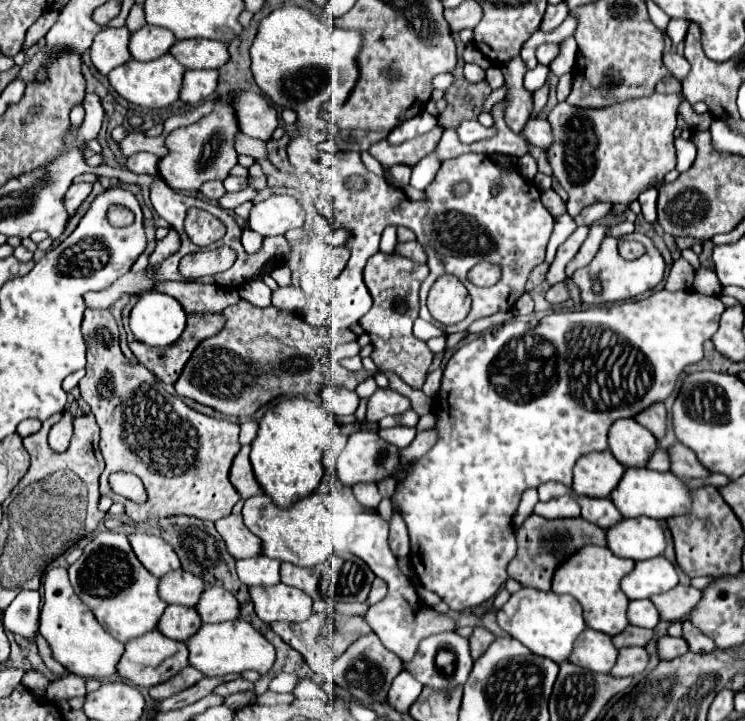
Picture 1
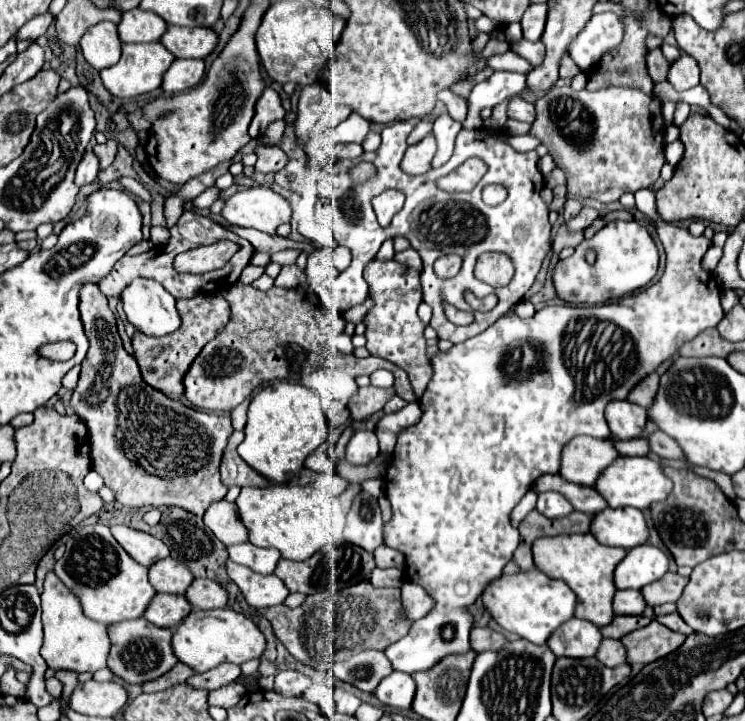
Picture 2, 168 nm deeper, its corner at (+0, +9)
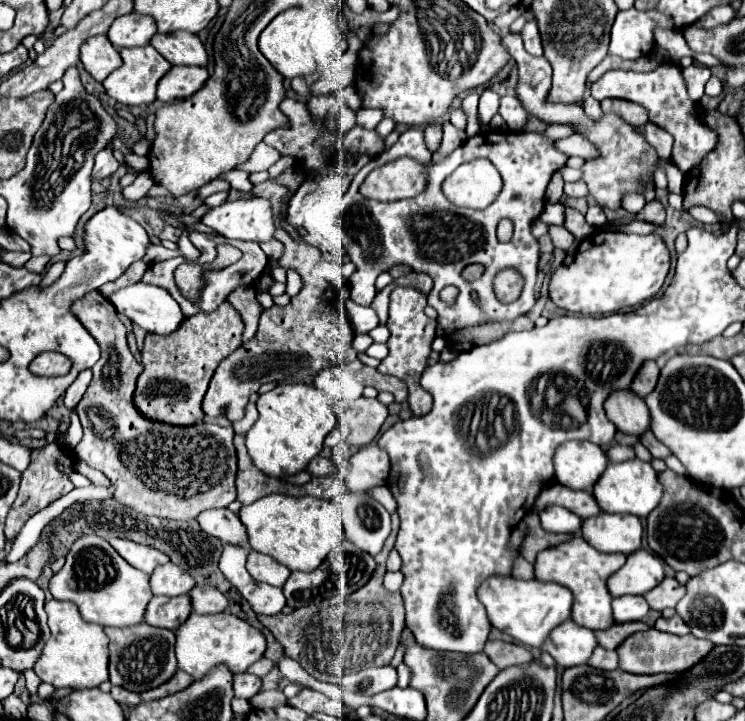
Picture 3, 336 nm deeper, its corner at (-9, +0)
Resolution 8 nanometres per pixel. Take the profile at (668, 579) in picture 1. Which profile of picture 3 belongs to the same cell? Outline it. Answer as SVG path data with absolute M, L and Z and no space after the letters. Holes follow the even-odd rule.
M640 550L628 556L626 564L608 580L608 590L614 598L634 594L642 596L664 580L664 560L654 552Z

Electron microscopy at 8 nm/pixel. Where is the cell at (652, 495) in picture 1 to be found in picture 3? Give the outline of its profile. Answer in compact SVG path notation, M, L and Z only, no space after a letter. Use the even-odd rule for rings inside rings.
M636 458L636 460L622 462L622 464L610 464L606 468L604 476L600 476L600 480L594 484L592 494L594 494L596 502L600 504L602 512L634 514L638 518L644 518L662 502L664 488L660 484L654 468L648 462L642 462Z

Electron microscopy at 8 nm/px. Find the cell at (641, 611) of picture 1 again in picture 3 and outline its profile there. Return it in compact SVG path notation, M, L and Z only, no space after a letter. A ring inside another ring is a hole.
M622 596L622 598L614 598L612 610L616 622L636 622L646 618L650 608L644 596Z

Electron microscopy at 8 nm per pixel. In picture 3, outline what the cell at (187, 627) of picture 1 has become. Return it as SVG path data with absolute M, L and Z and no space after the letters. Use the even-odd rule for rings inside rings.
M154 596L146 608L146 618L150 626L160 626L168 630L178 630L192 614L190 596Z

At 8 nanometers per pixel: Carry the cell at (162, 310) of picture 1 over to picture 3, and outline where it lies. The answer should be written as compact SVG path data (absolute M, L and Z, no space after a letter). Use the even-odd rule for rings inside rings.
M132 284L110 296L120 314L126 314L136 326L152 334L168 336L178 330L184 314L178 302L160 286Z

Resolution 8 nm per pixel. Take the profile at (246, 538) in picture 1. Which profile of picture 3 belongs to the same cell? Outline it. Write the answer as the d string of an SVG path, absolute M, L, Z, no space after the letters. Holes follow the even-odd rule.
M220 508L220 510L204 510L198 516L200 528L208 534L212 534L214 538L218 538L222 544L234 544L234 546L244 546L250 548L248 544L248 532L244 530L244 524L240 522L240 518L230 512L228 508Z

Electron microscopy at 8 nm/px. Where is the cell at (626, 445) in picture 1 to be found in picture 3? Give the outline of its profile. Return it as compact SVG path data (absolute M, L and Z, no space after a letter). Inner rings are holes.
M632 390L616 392L616 396L608 396L604 408L606 408L606 416L624 434L642 436L650 428L648 406Z

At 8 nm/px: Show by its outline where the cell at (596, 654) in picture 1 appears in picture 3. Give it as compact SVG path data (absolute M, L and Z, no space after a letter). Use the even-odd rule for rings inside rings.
M566 620L564 624L560 624L560 628L552 630L552 636L548 638L548 644L544 644L544 650L550 652L558 666L570 668L588 664L596 646L598 640L590 628Z

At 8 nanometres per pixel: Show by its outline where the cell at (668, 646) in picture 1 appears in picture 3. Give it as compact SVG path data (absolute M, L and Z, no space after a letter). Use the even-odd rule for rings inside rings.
M650 628L648 632L636 632L636 636L630 636L620 648L616 650L620 656L620 668L632 674L674 674L674 672L684 672L696 660L702 660L708 654L708 648L714 644L710 640L700 640L692 634L686 636L674 636L660 632L656 628Z

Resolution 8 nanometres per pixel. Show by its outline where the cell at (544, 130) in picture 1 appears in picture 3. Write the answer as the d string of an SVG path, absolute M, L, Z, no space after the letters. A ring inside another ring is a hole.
M502 96L500 116L506 120L508 130L512 130L512 132L526 130L528 112L526 112L526 108L520 104L520 100L516 96Z

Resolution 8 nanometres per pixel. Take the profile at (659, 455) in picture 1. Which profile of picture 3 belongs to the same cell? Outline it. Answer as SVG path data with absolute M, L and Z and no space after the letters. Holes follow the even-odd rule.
M620 444L612 446L612 448L606 452L606 456L608 456L610 462L626 462L626 460L634 460L634 458L636 458L632 446L620 446Z

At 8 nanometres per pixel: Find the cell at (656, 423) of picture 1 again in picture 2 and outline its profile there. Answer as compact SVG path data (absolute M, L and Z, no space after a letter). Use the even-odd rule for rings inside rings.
M647 375L647 379L643 379L643 383L639 383L639 387L631 389L631 395L627 395L627 399L631 403L637 403L645 409L649 409L653 405L653 399L655 399L655 393L659 389L659 375Z

